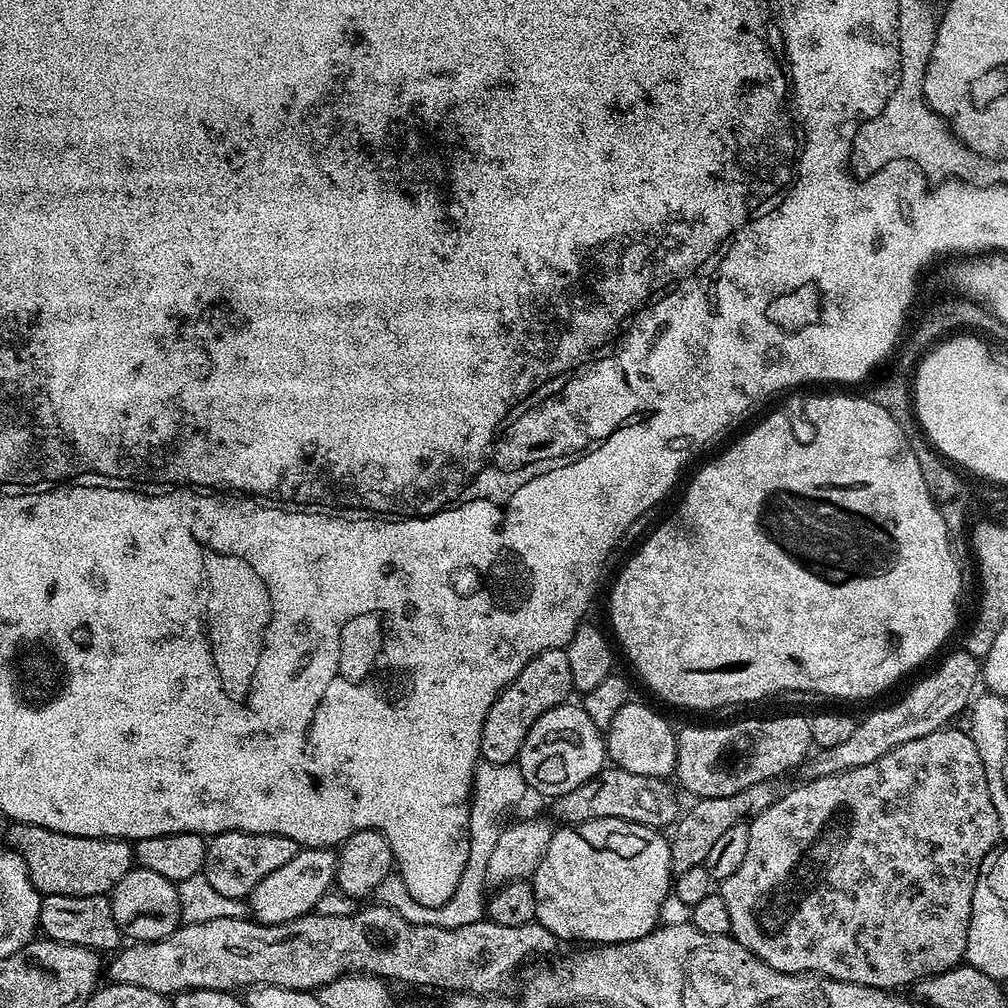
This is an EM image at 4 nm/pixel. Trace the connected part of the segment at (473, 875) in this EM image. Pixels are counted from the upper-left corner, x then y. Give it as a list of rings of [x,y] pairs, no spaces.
[[[481,760],[476,765],[472,775],[472,795],[468,801],[470,806],[470,822],[468,823],[468,837],[470,838],[470,850],[466,858],[466,870],[462,870],[462,878],[458,882],[458,890],[440,908],[414,907],[406,886],[401,882],[399,875],[393,874],[382,885],[383,903],[389,908],[396,909],[403,916],[407,916],[411,924],[429,924],[439,928],[457,928],[466,926],[470,922],[478,922],[486,916],[486,862],[494,851],[494,846],[500,837],[500,830],[505,823],[504,815],[515,804],[524,800],[524,792],[529,791],[529,786],[524,781],[524,775],[519,763],[495,764]]]

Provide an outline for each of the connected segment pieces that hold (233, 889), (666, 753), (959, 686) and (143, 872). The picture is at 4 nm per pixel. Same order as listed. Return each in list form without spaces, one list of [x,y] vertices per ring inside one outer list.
[[[221,832],[219,836],[208,840],[208,849],[204,859],[202,875],[206,882],[216,891],[217,897],[225,900],[243,901],[266,874],[274,874],[274,870],[282,870],[290,858],[294,858],[298,845],[290,838],[282,838],[282,834],[250,834],[249,832]]]
[[[630,702],[614,714],[614,722],[606,729],[606,756],[615,767],[622,770],[630,770],[630,774],[642,774],[650,778],[668,778],[676,770],[676,732],[668,725],[664,716],[659,716],[652,708],[644,704]]]
[[[967,650],[950,653],[941,662],[940,668],[934,669],[925,680],[918,681],[901,700],[870,713],[865,720],[861,719],[847,742],[819,749],[803,765],[803,775],[826,778],[830,774],[866,766],[866,762],[878,762],[878,758],[882,758],[882,754],[890,754],[894,746],[902,746],[902,742],[914,742],[914,738],[922,738],[922,734],[937,732],[939,728],[951,725],[954,716],[969,707],[981,676],[982,664],[977,657],[971,656]]]
[[[132,867],[122,878],[122,882],[118,882],[118,886],[112,888],[110,899],[114,910],[114,922],[121,937],[129,941],[161,940],[169,936],[175,928],[181,927],[178,887],[173,881],[162,878],[162,874],[154,874],[154,870]]]

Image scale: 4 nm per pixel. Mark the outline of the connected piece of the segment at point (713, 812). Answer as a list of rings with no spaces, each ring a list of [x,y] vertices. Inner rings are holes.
[[[767,780],[758,782],[746,790],[738,790],[738,794],[730,794],[726,798],[700,798],[681,811],[674,827],[671,829],[672,836],[668,840],[668,849],[670,850],[670,866],[672,875],[676,877],[691,870],[693,866],[704,864],[706,854],[710,854],[714,847],[714,841],[720,837],[725,830],[730,830],[730,826],[751,821],[753,816],[762,814],[774,802],[780,799],[782,788],[779,788],[776,780]]]

